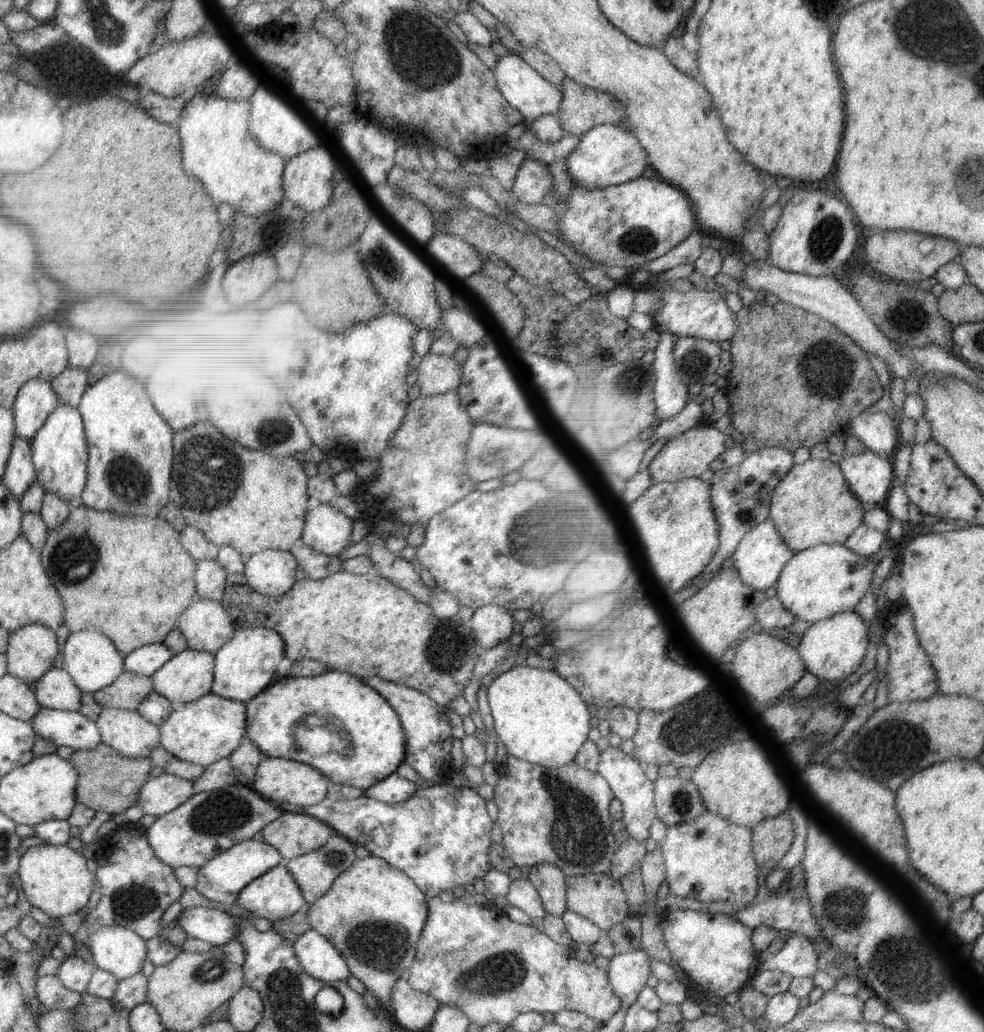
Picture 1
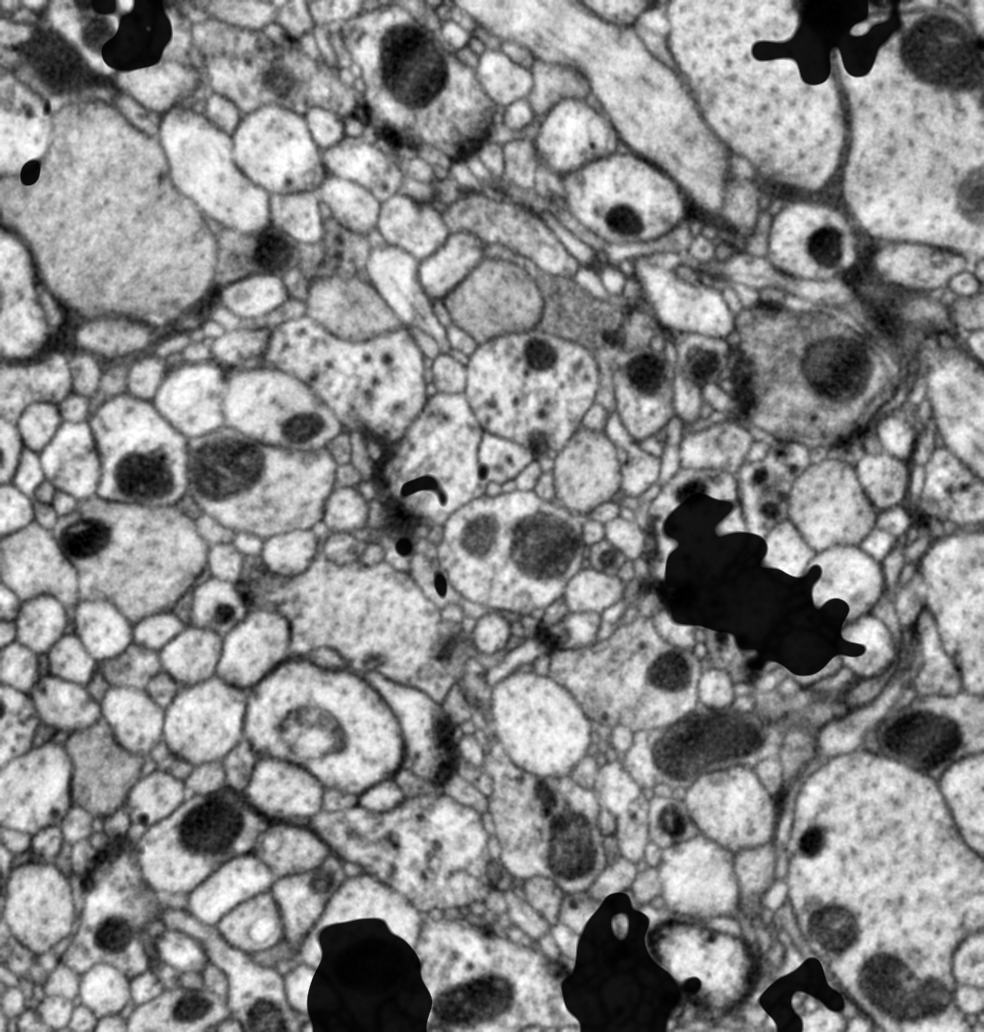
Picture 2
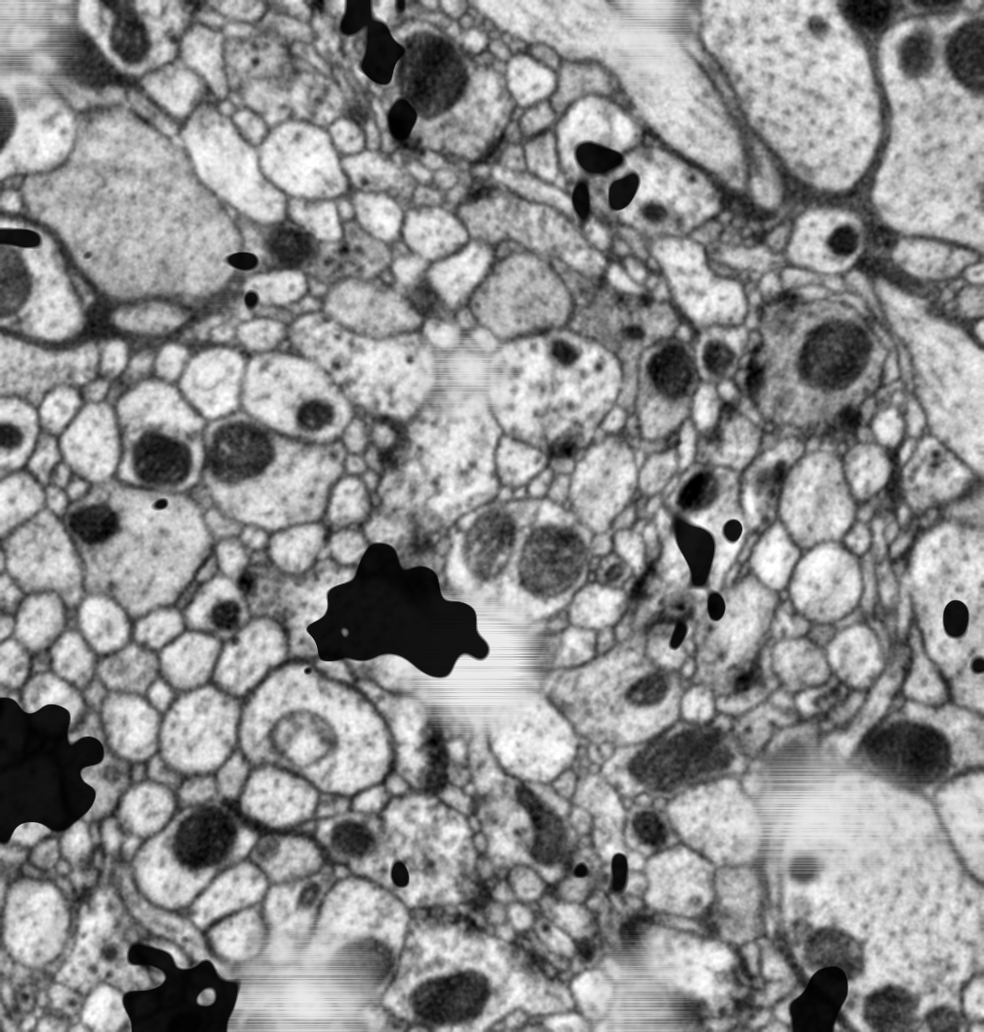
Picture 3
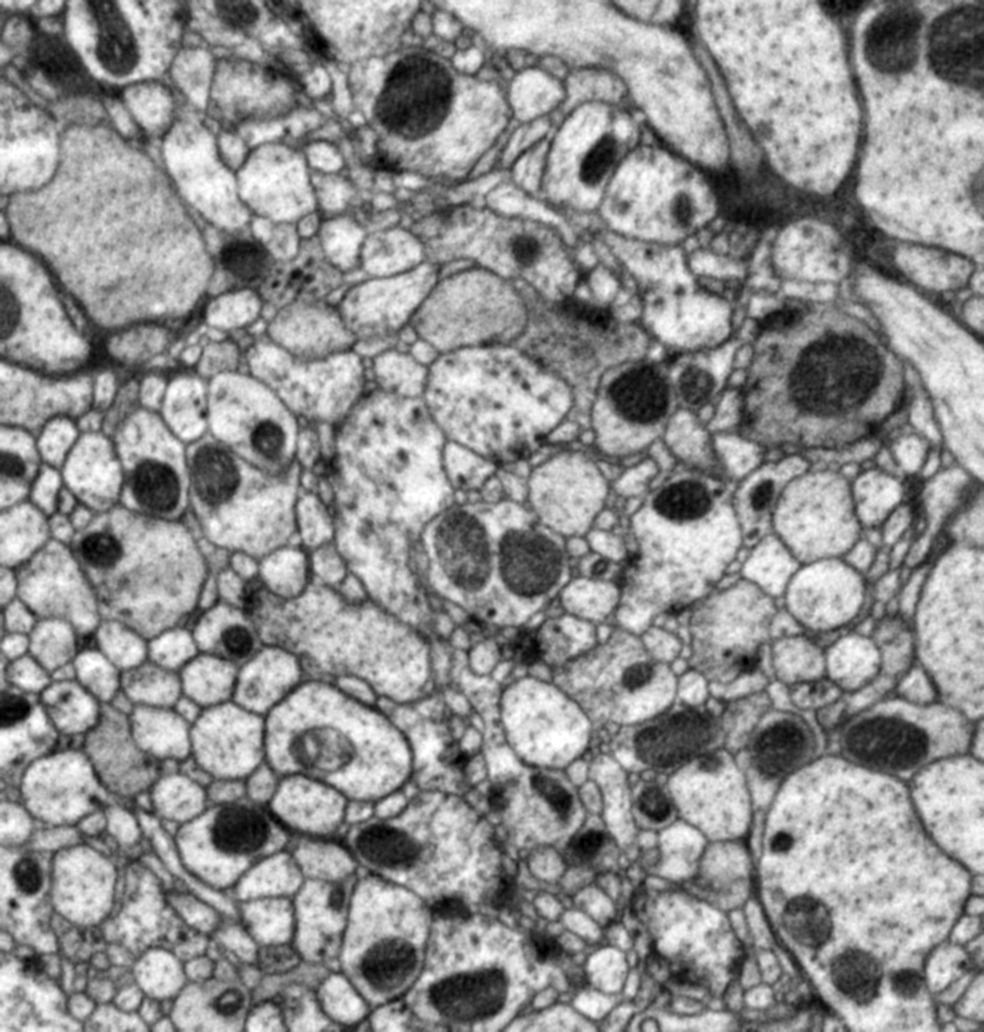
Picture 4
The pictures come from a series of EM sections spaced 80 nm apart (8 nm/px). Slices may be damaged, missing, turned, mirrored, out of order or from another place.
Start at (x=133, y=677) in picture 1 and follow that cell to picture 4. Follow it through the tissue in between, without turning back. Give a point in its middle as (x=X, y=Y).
(x=151, y=685)

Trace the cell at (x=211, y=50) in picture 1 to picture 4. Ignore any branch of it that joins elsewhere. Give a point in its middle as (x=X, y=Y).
(x=151, y=105)

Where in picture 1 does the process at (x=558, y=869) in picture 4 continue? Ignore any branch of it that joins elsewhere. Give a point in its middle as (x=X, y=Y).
(x=549, y=882)

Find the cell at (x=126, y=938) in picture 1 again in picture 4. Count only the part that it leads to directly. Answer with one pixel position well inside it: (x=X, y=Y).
(x=161, y=976)

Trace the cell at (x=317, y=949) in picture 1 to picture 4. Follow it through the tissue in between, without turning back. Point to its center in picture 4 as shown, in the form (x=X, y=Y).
(x=341, y=1002)

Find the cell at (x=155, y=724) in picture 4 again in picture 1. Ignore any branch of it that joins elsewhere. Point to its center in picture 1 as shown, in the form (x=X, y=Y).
(x=125, y=731)

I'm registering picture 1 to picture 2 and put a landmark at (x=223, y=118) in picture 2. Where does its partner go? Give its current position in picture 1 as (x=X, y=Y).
(x=245, y=83)

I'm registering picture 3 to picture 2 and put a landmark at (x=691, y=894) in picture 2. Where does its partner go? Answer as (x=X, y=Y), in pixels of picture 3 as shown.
(x=671, y=898)

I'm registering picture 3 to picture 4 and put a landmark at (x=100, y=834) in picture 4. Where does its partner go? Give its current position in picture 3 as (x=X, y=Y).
(x=56, y=865)

